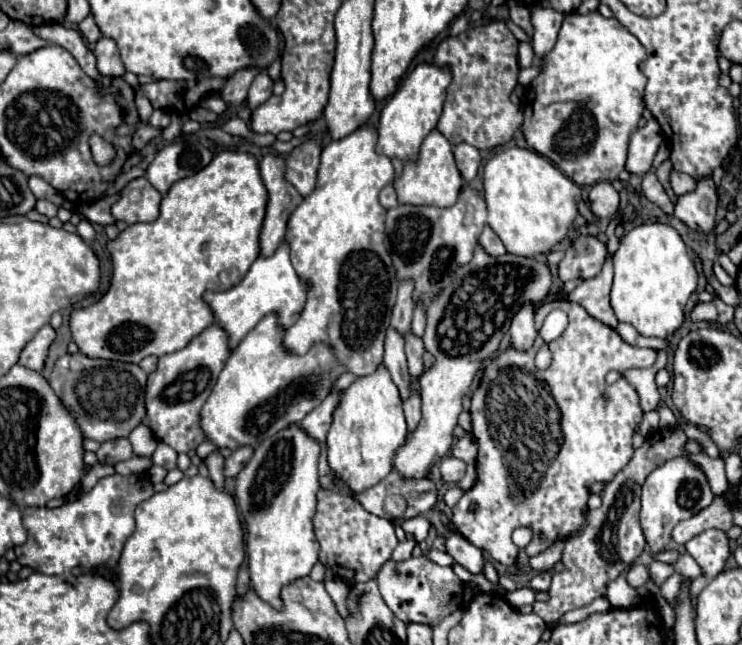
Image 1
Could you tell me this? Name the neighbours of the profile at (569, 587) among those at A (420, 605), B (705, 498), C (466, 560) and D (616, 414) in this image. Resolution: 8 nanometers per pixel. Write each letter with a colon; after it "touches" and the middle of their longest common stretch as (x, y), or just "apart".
A: apart
B: touches (651, 472)
C: apart
D: touches (622, 469)

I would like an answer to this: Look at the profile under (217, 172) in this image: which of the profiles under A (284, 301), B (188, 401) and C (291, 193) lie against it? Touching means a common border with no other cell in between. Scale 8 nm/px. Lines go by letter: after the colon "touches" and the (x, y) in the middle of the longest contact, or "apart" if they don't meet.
A: touches (224, 289)
B: touches (188, 343)
C: touches (265, 208)

